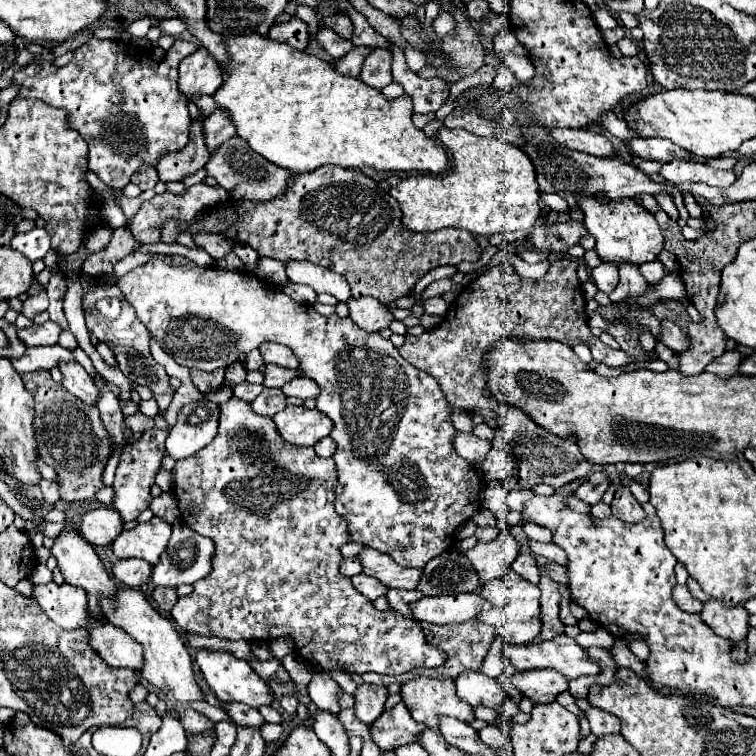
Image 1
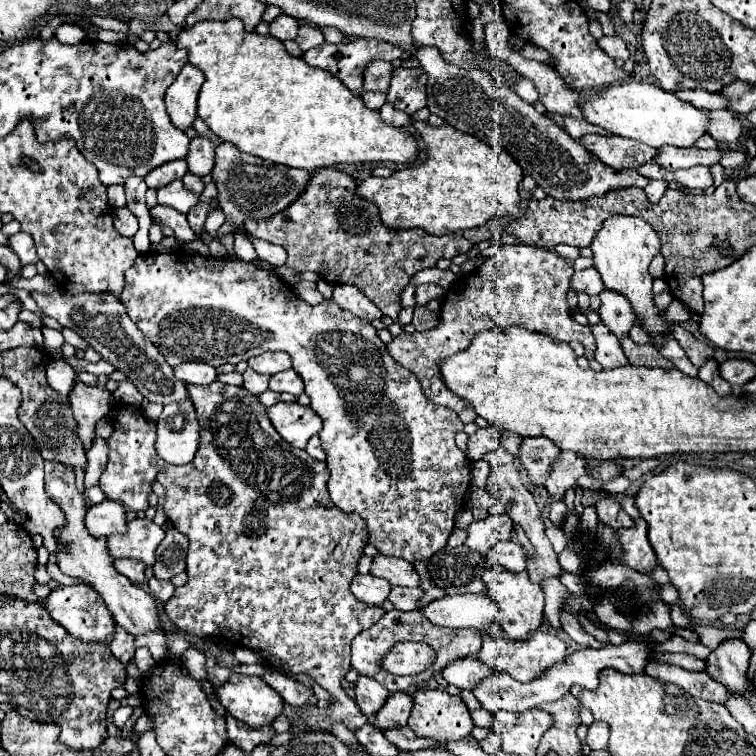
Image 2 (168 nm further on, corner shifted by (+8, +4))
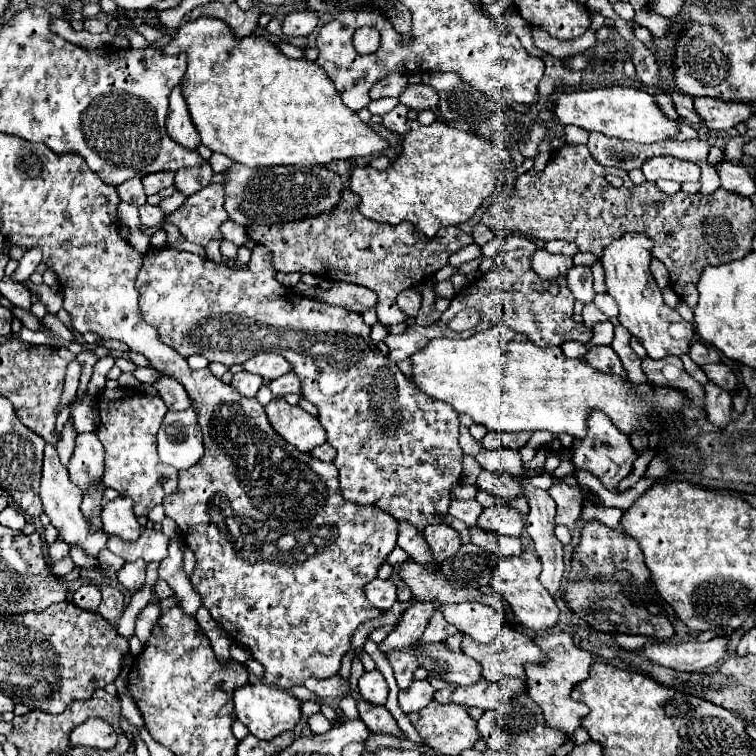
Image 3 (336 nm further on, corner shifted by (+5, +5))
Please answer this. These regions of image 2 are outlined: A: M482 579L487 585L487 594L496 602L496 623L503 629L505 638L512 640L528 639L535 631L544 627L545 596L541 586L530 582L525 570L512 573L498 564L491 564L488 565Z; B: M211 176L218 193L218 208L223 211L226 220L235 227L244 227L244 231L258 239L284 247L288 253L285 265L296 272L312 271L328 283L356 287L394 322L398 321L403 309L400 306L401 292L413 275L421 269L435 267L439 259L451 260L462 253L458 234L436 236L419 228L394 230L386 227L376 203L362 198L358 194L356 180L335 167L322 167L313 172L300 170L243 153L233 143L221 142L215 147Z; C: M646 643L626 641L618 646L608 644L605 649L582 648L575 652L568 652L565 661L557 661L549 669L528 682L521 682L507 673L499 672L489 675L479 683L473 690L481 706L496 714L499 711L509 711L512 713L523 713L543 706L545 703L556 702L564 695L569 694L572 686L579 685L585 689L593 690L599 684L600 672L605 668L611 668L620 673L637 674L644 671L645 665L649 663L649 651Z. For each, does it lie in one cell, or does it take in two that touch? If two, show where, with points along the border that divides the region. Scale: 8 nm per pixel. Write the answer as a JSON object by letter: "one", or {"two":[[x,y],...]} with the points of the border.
{"A":"one","B":{"two":[[311,172],[304,188],[282,210],[265,218],[246,218],[243,221],[243,226]]},"C":"one"}

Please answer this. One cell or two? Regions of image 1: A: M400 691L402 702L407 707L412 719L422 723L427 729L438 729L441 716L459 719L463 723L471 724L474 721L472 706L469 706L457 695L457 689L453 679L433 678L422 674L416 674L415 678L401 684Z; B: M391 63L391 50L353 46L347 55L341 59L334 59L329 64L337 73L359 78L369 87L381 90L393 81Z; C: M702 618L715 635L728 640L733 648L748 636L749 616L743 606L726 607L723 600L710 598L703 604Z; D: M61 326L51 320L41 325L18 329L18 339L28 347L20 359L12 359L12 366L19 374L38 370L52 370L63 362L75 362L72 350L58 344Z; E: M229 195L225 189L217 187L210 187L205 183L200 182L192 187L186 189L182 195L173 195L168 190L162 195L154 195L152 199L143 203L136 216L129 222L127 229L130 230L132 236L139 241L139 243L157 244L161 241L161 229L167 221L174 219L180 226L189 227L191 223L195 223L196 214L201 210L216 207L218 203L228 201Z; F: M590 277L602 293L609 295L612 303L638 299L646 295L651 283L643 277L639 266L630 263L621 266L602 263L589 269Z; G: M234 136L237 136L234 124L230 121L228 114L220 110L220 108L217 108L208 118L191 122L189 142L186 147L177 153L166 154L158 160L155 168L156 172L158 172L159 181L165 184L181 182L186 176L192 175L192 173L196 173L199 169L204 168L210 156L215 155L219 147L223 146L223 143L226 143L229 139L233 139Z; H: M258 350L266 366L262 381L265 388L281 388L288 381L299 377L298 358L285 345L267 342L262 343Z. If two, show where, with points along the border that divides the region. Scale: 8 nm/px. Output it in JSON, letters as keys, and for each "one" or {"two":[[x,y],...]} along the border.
{"A":"one","B":{"two":[[374,49],[363,60],[359,77]]},"C":"one","D":{"two":[[57,344],[42,345],[28,347]]},"E":"one","F":{"two":[[619,266],[618,282],[609,295]]},"G":{"two":[[202,119],[203,139],[210,155]]},"H":{"two":[[265,365],[273,363],[284,368],[297,369],[299,371]]}}

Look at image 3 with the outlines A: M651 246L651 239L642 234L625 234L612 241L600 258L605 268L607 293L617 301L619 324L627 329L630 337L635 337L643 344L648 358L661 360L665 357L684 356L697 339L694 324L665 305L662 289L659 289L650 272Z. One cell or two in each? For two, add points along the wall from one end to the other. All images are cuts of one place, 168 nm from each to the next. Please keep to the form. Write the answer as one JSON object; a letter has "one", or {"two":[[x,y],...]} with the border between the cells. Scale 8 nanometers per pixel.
{"A":"one"}

